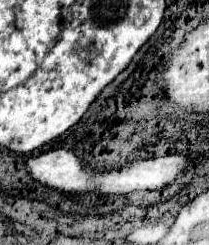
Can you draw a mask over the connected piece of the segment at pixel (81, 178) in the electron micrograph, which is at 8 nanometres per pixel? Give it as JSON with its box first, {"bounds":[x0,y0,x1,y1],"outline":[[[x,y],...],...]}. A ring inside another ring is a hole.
{"bounds":[28,149,190,193],"outline":[[[54,149],[48,153],[42,153],[38,157],[28,159],[28,171],[30,175],[54,189],[62,189],[68,193],[130,193],[138,189],[162,189],[164,185],[172,183],[182,169],[186,167],[190,157],[184,155],[164,155],[164,157],[154,157],[154,159],[138,159],[124,163],[120,167],[110,165],[108,169],[98,169],[76,157],[72,151],[66,149]]]}

